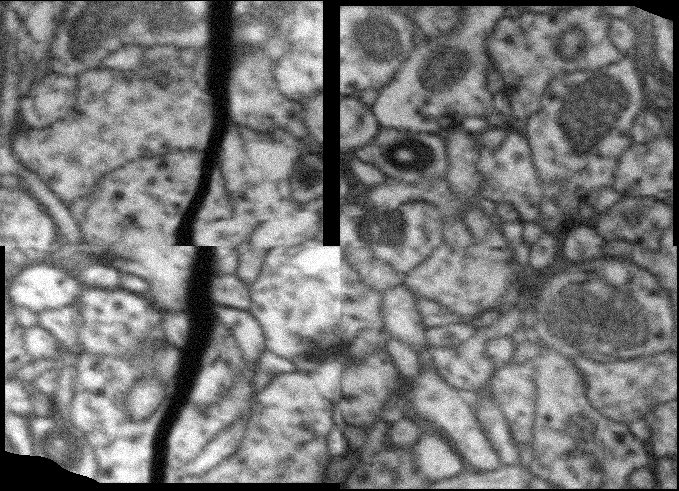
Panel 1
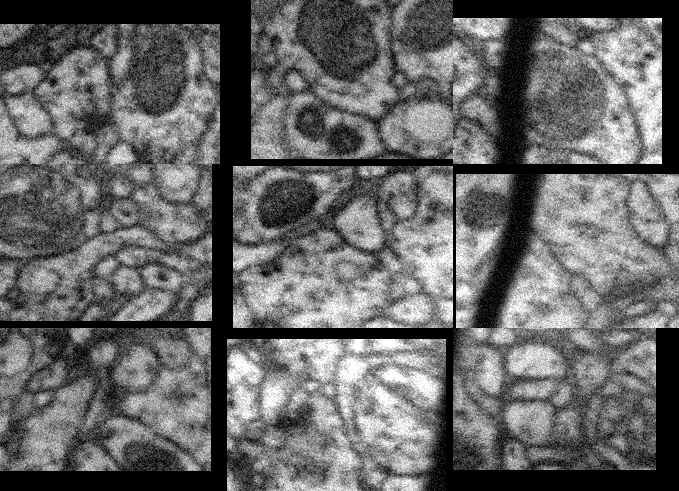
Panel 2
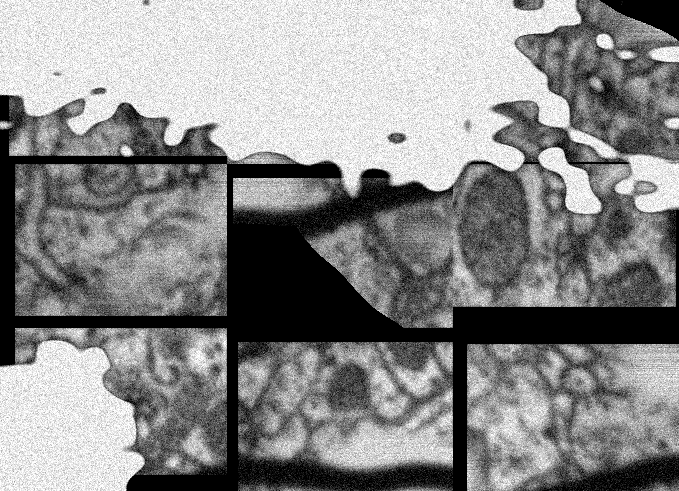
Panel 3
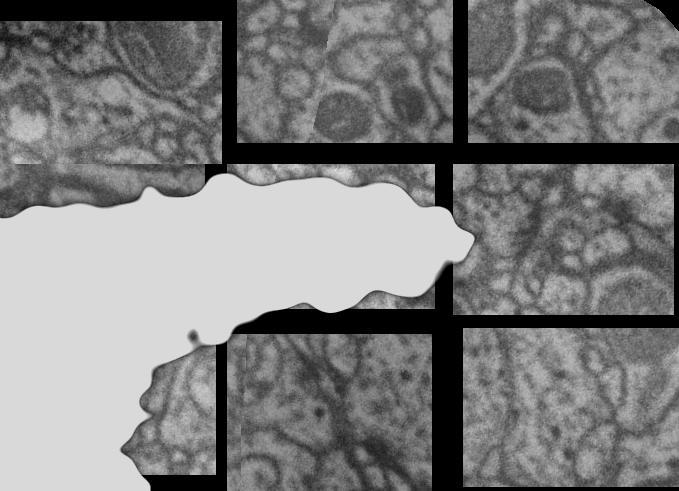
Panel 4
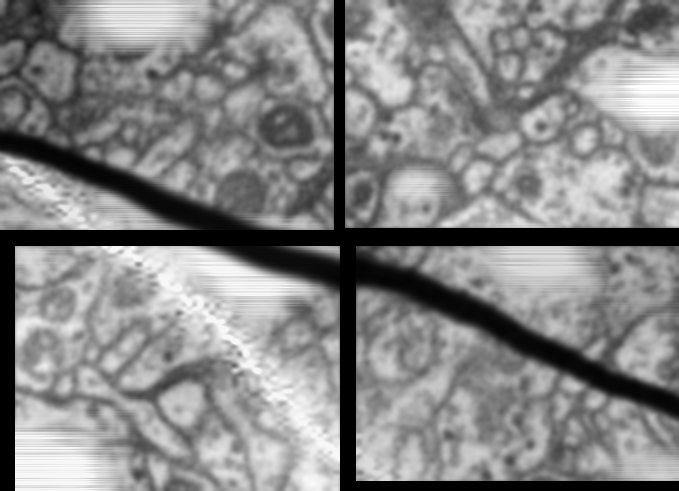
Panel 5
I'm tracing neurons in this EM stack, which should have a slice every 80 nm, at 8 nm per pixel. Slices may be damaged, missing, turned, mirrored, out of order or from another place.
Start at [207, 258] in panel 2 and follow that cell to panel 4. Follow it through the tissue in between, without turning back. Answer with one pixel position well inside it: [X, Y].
[248, 170]

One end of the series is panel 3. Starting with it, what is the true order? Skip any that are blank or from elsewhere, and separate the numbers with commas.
3, 2, 4, 1, 5

